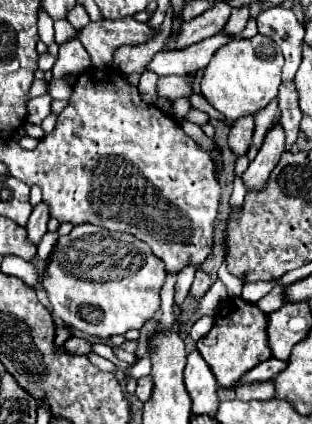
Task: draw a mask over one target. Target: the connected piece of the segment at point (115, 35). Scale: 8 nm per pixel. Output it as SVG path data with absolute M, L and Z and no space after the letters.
M126 16L126 20L90 22L86 28L78 32L78 38L88 50L92 66L98 70L106 70L110 68L112 54L118 46L146 44L158 32L158 28L150 28L146 22L136 22L134 18Z

